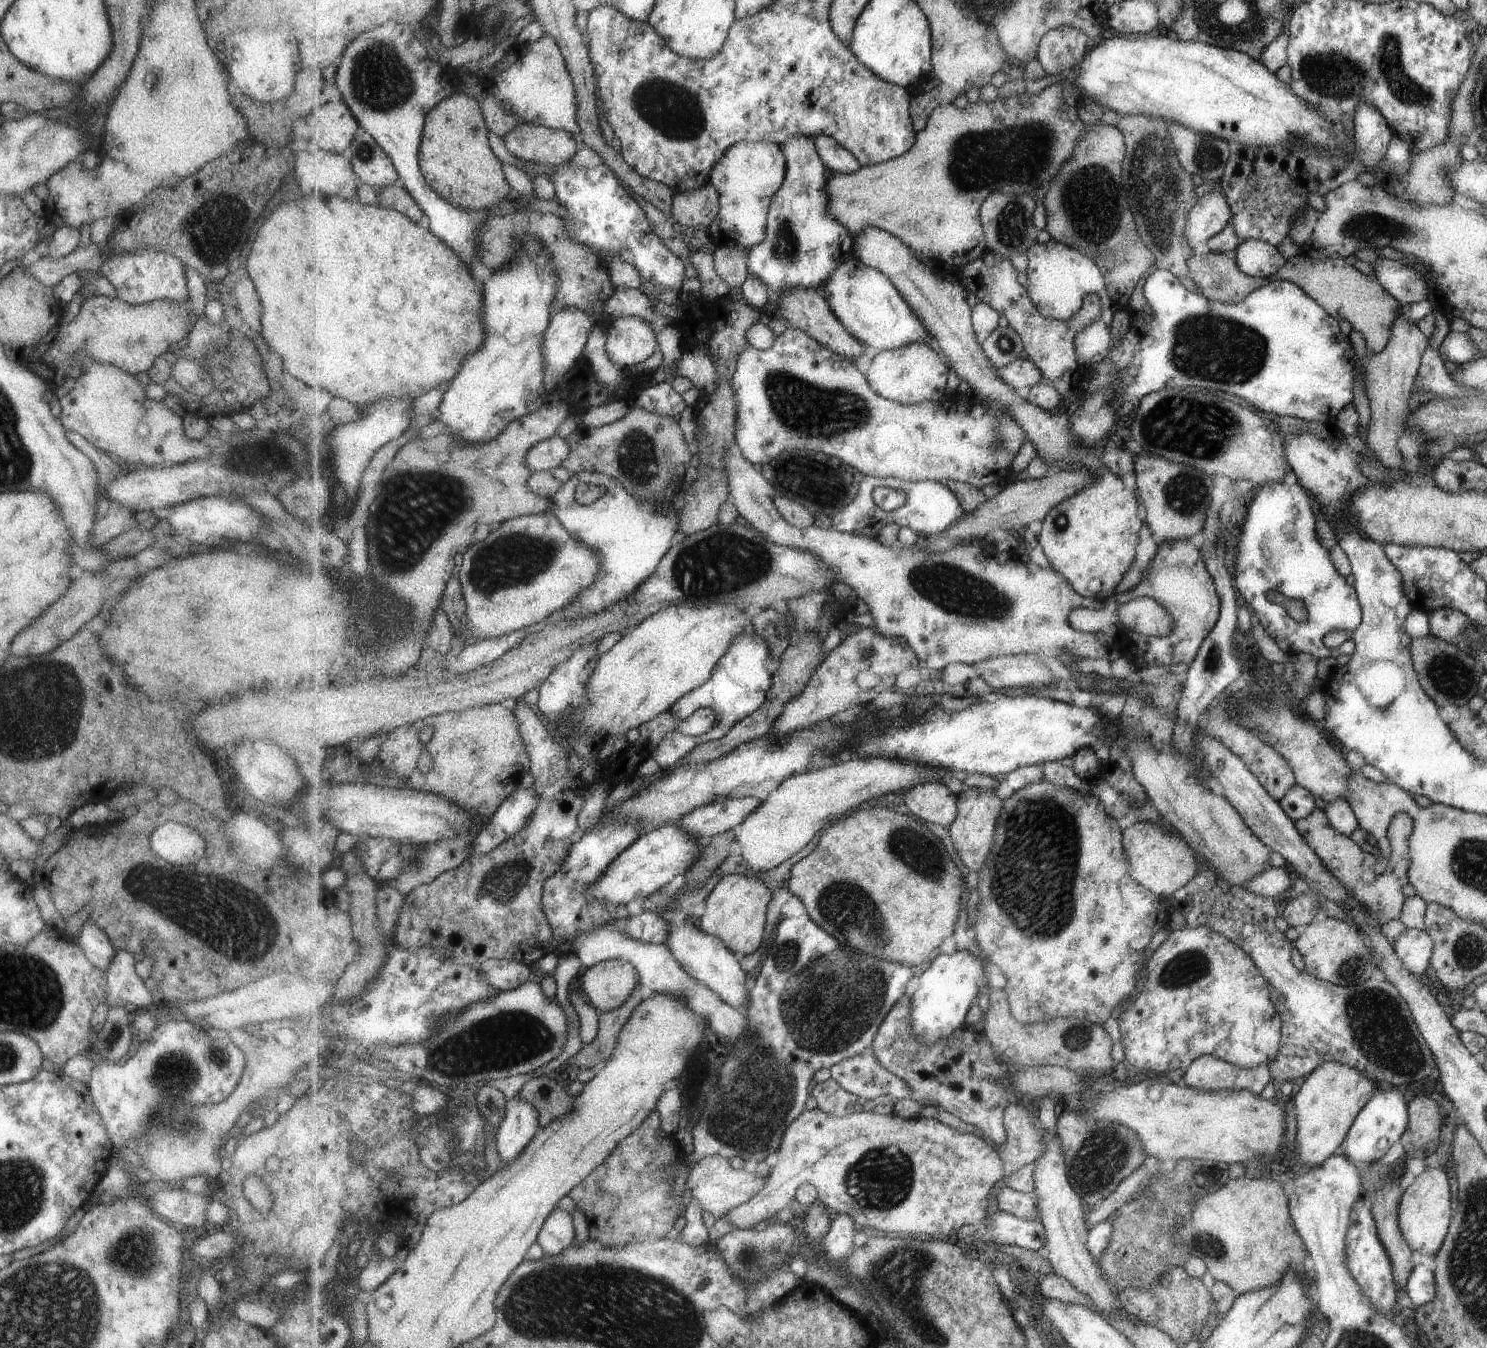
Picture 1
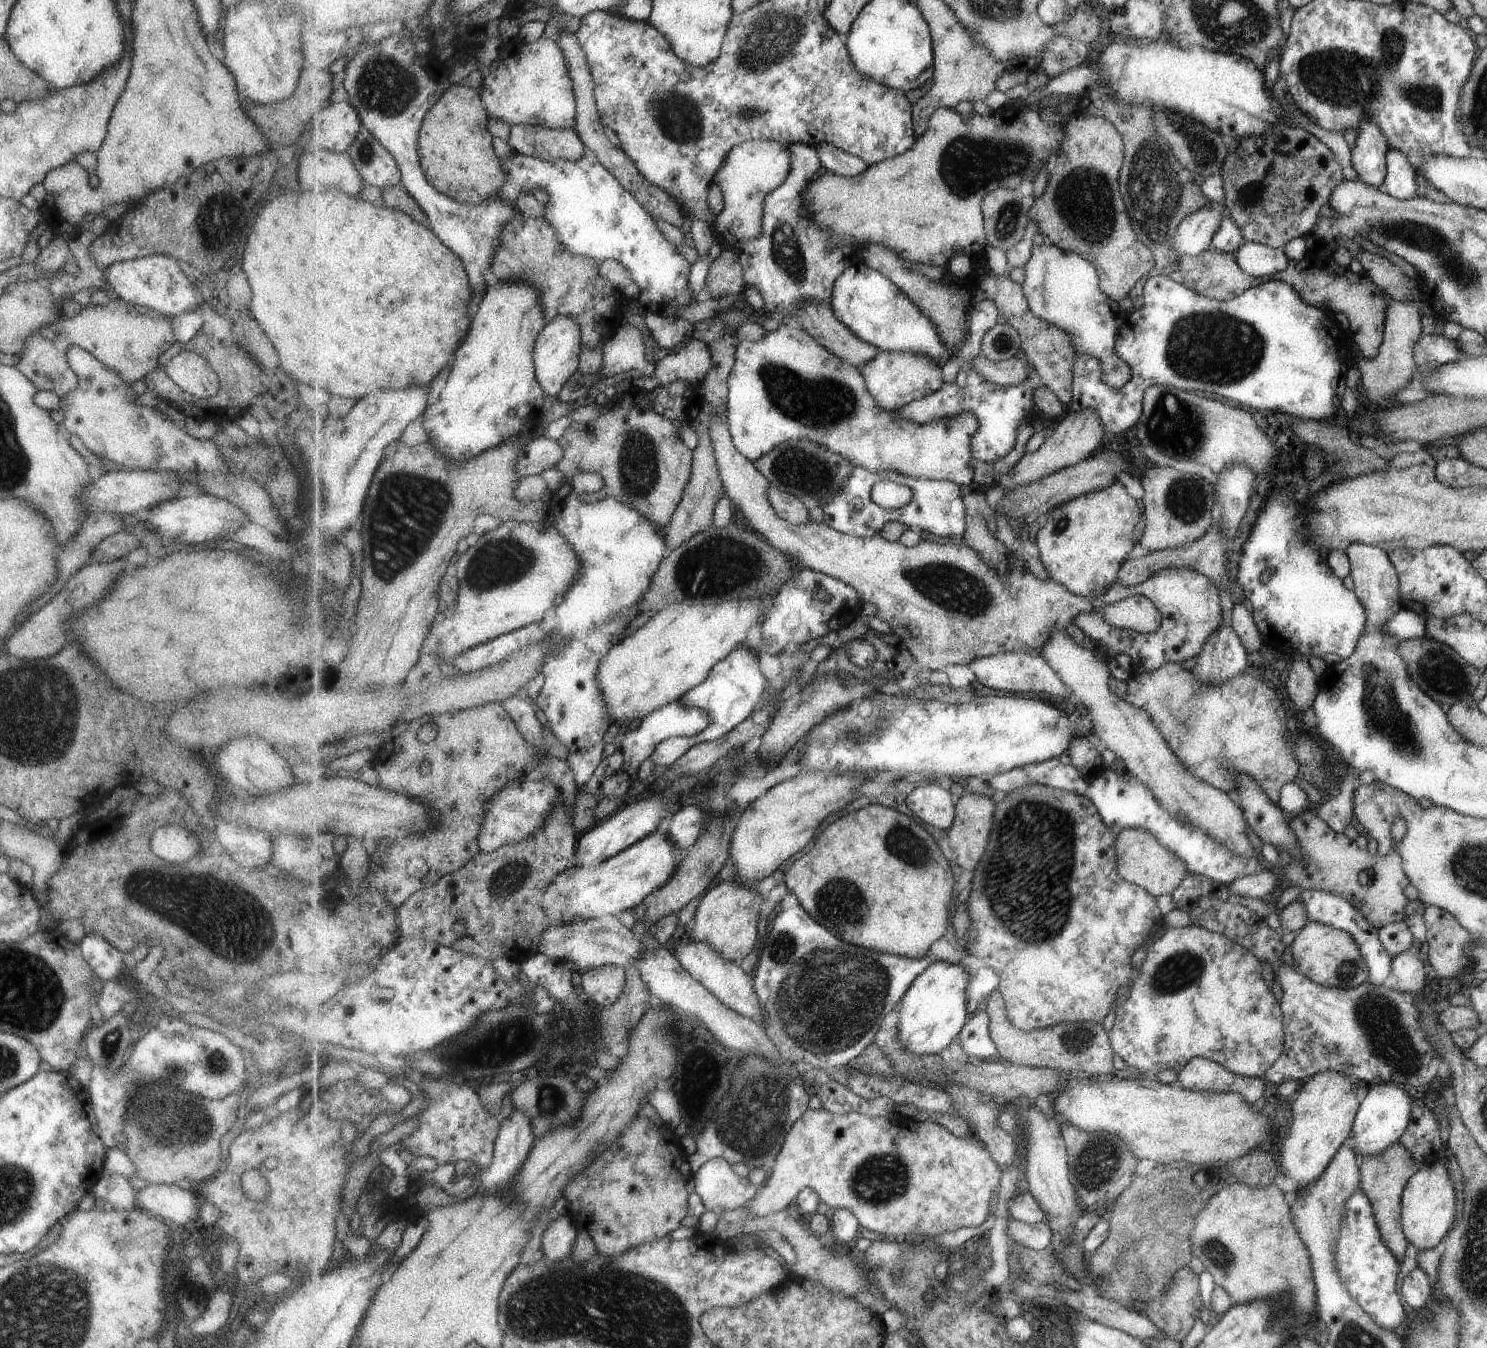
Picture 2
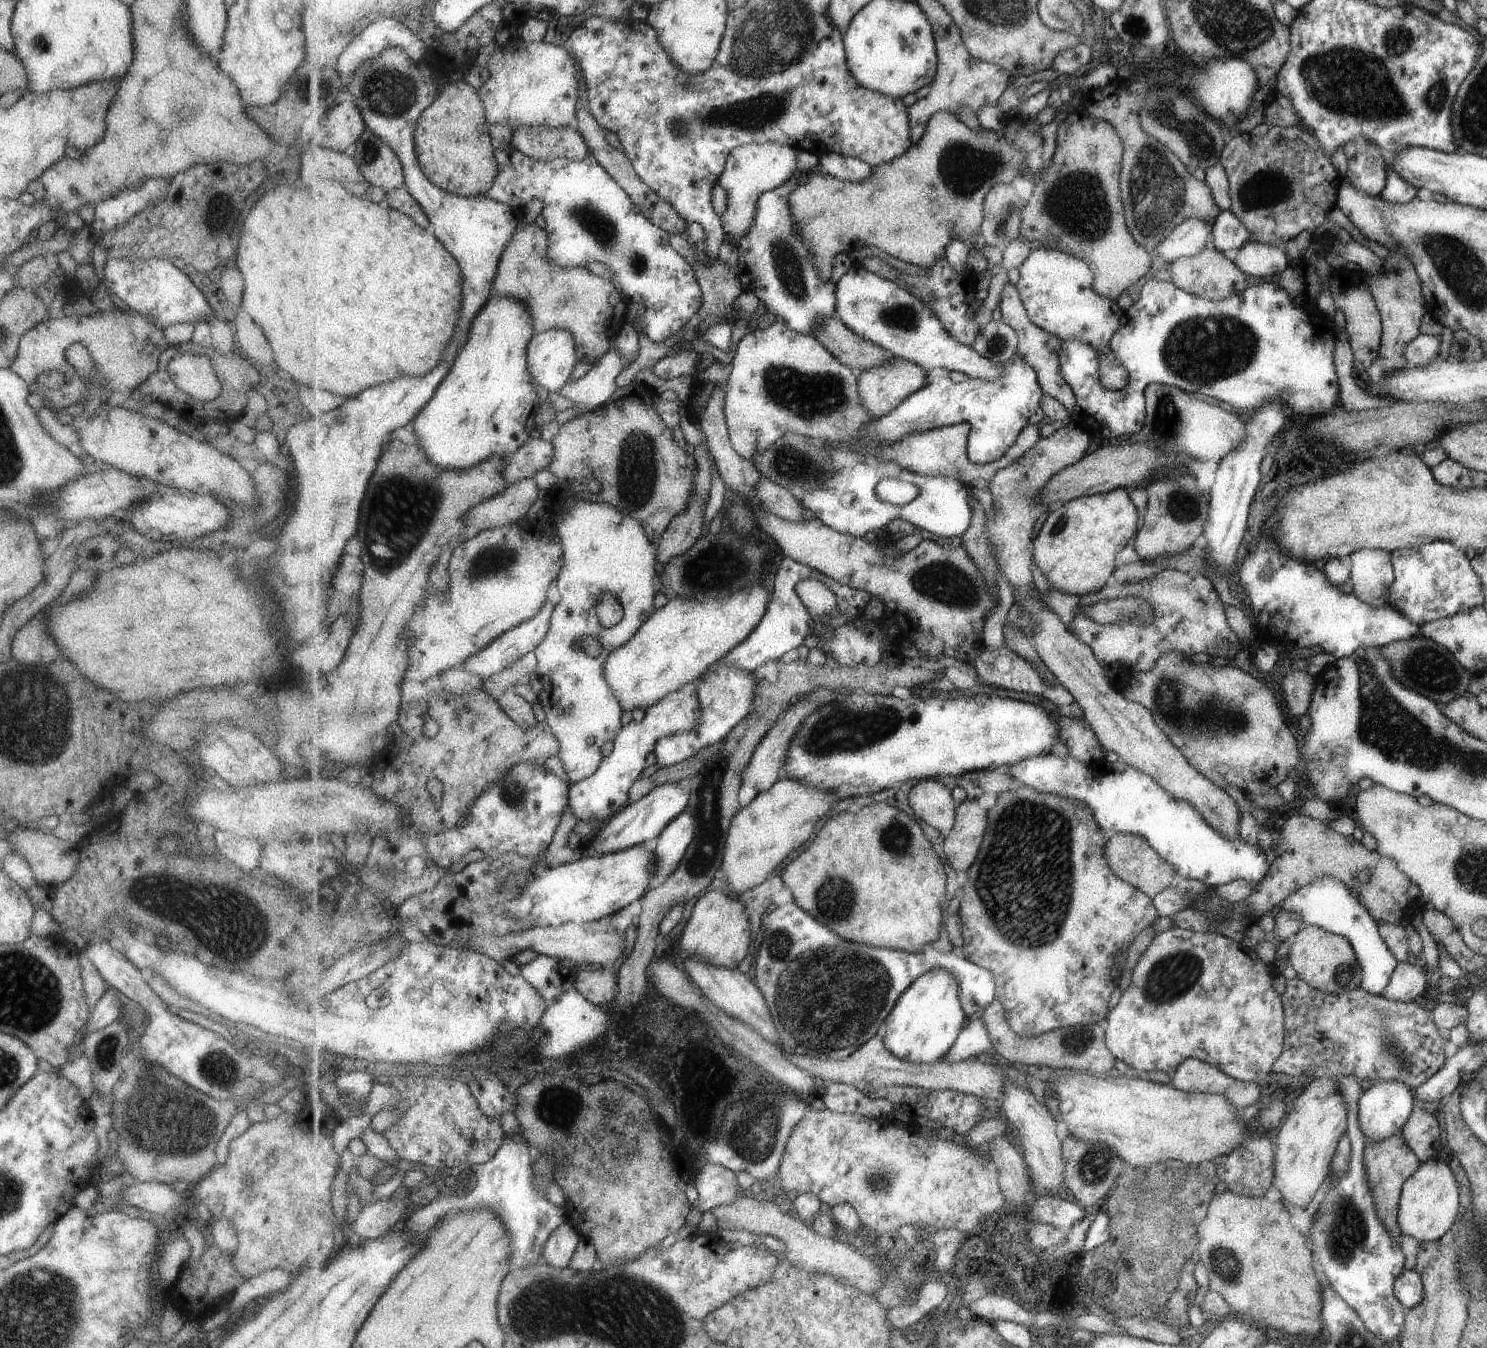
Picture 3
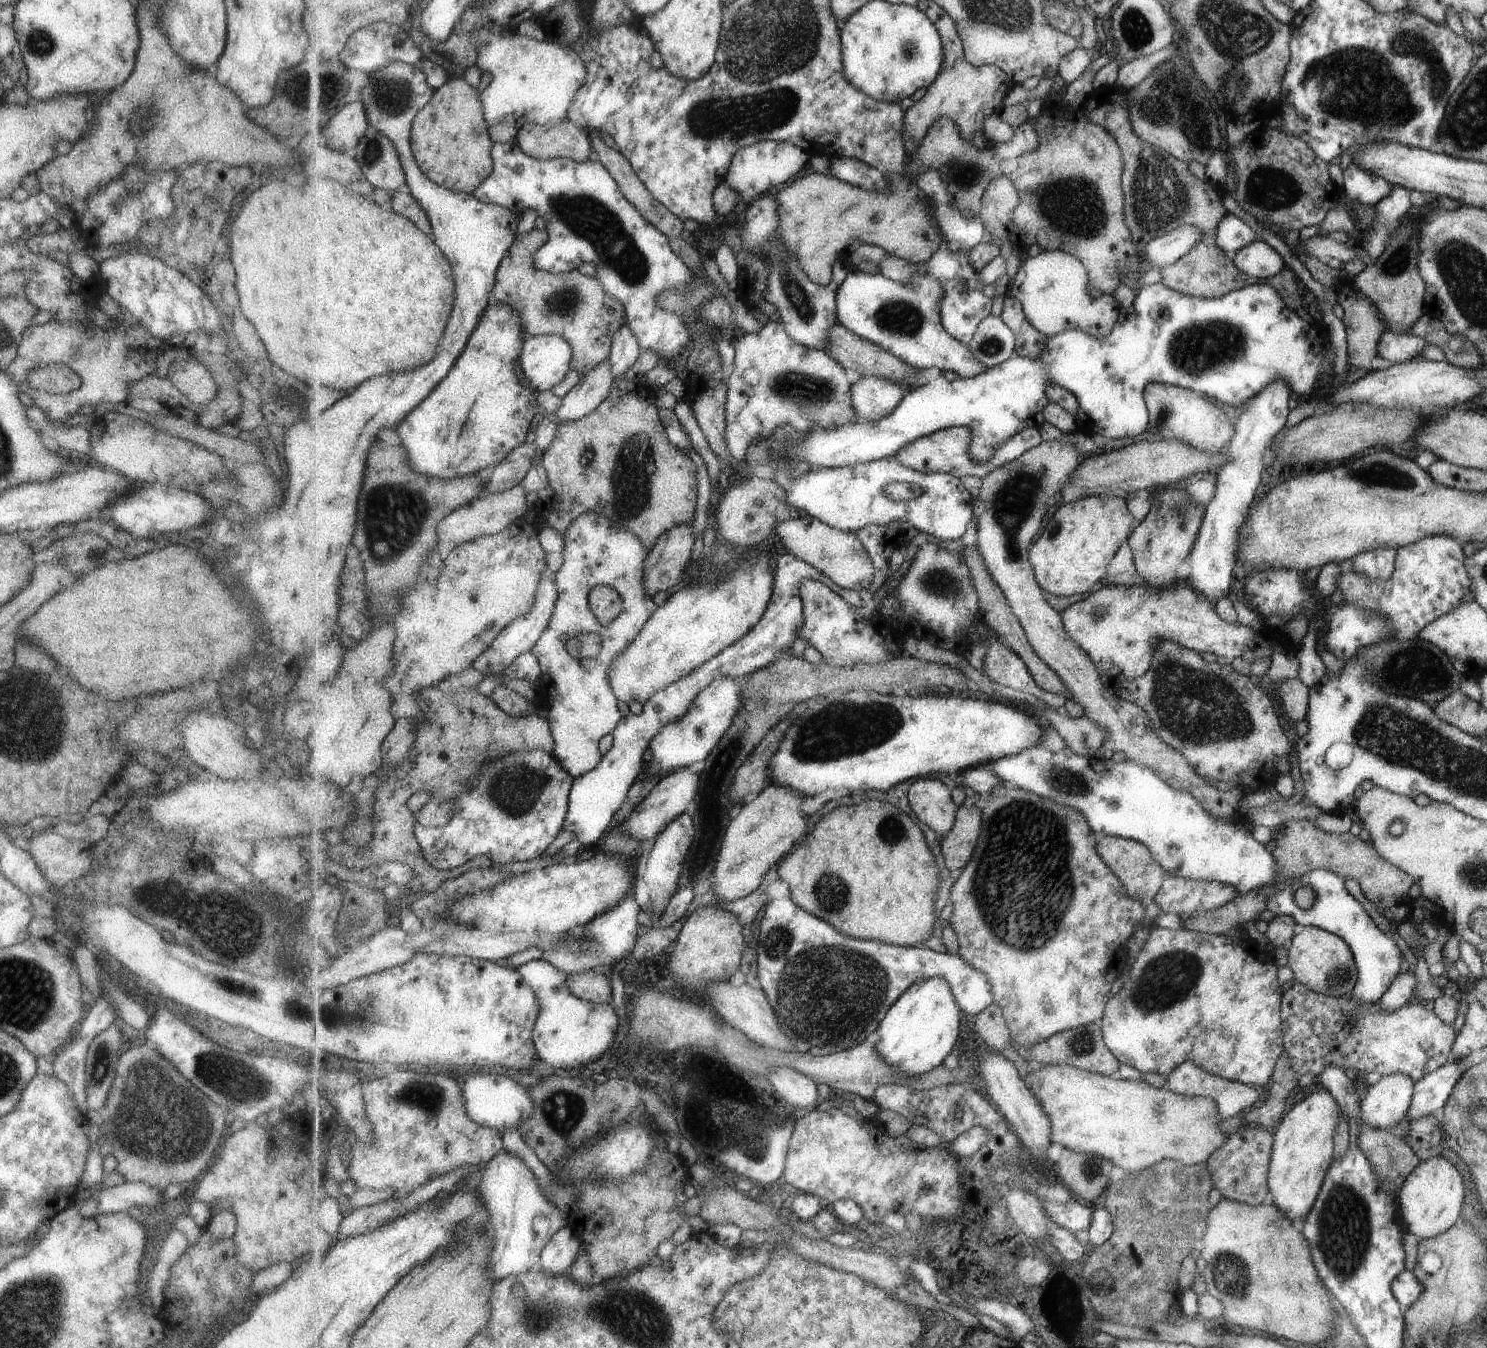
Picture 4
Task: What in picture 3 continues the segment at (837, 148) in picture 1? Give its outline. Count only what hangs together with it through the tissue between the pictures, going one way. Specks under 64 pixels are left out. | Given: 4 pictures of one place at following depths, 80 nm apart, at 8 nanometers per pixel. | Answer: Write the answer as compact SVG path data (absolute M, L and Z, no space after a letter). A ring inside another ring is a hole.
M839 153L822 154L819 169L828 175L851 182L866 181L874 173L874 167L864 160Z

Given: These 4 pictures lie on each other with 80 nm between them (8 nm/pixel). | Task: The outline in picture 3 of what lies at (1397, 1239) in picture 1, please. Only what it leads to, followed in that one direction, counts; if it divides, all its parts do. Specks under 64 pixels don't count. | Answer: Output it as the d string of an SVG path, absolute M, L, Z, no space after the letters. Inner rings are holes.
M1395 1133L1392 1137L1387 1137L1377 1142L1365 1140L1364 1146L1364 1166L1366 1167L1367 1180L1372 1196L1375 1198L1375 1210L1377 1210L1378 1218L1381 1219L1383 1226L1390 1232L1391 1236L1399 1239L1402 1234L1400 1233L1396 1216L1400 1190L1405 1180L1419 1166L1418 1158L1409 1150L1400 1133Z

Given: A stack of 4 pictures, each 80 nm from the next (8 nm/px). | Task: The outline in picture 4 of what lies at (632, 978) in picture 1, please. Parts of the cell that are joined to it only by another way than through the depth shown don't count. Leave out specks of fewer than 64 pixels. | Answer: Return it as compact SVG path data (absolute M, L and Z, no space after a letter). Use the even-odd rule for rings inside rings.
M592 970L568 975L567 986L579 997L595 1004L612 1004L613 988L610 978Z

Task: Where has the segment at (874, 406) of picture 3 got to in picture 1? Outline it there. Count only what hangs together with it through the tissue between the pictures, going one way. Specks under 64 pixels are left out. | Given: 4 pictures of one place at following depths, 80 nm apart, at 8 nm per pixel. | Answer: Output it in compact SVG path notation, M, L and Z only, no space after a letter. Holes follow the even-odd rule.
M915 342L897 350L885 350L876 355L866 372L866 378L874 392L903 405L915 405L926 401L945 399L949 378L949 365L937 347Z

